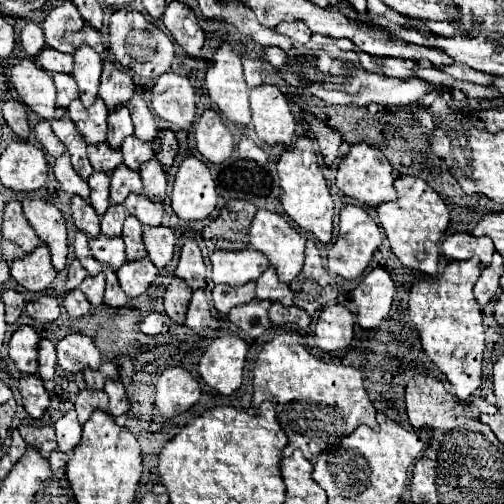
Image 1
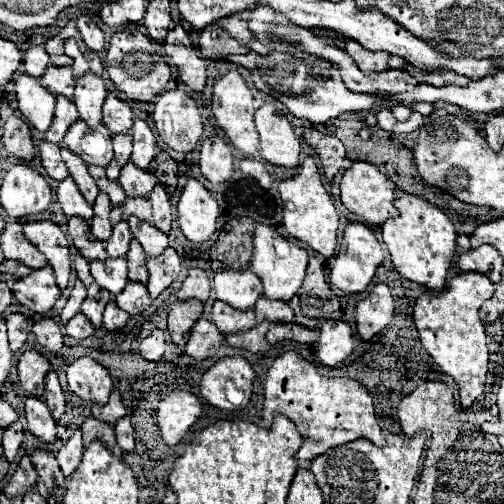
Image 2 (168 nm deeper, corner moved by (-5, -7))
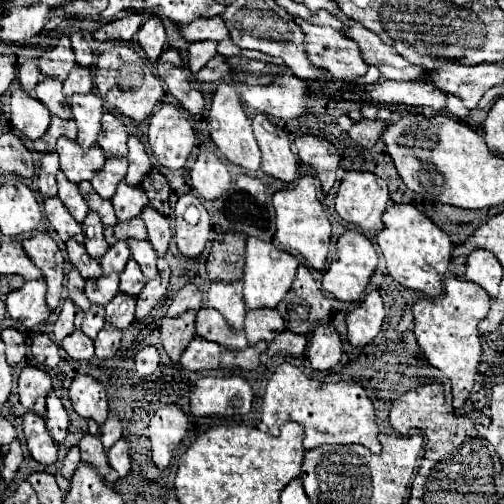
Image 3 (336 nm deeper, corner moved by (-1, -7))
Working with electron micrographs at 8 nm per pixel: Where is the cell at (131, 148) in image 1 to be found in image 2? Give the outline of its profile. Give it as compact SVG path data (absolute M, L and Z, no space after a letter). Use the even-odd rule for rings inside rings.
M129 161L129 163L123 165L123 171L119 175L119 183L127 191L127 195L131 195L131 197L135 197L135 195L147 197L149 191L155 187L157 177L151 171L141 169L133 161Z

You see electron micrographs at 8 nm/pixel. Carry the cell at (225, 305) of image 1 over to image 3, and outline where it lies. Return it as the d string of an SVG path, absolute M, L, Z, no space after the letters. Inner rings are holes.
M199 309L197 311L197 319L195 319L195 327L197 327L197 335L201 339L207 341L215 341L227 349L245 349L247 347L247 339L243 333L233 333L227 327L227 321L223 319L223 315L219 315L219 311L215 309Z

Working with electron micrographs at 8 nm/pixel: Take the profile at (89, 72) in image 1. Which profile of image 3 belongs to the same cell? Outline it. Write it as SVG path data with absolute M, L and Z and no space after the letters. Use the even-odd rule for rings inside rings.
M95 93L87 95L73 95L69 99L69 107L73 111L73 121L79 127L77 143L81 149L89 149L95 145L95 139L99 135L101 127L101 115L103 115L103 101Z

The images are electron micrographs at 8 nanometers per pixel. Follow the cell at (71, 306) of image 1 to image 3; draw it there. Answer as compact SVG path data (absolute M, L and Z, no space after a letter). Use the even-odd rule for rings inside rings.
M75 331L73 335L69 335L69 339L63 339L59 345L67 351L67 357L73 361L91 361L93 359L93 341L87 335L83 335L81 331Z

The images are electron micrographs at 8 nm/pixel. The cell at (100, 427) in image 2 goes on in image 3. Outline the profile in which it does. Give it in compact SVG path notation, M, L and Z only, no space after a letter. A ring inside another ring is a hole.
M85 435L79 443L79 449L81 449L81 461L87 463L87 465L93 465L97 469L97 473L103 479L107 479L111 467L107 463L107 455L105 455L101 441L95 435Z

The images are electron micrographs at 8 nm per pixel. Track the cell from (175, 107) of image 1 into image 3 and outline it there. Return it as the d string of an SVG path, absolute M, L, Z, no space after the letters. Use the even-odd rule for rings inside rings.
M161 105L149 117L149 149L167 169L183 169L195 145L191 119L181 107Z

